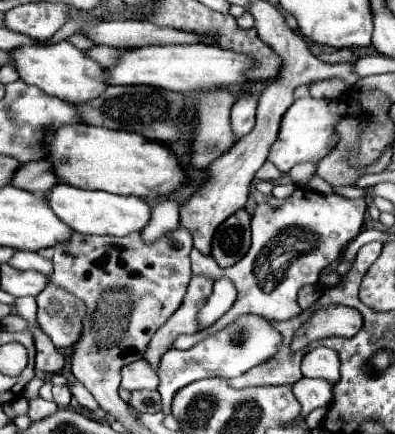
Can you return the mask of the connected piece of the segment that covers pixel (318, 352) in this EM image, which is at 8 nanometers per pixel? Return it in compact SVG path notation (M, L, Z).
M314 348L302 360L302 374L306 378L326 378L338 382L338 354L330 348Z

